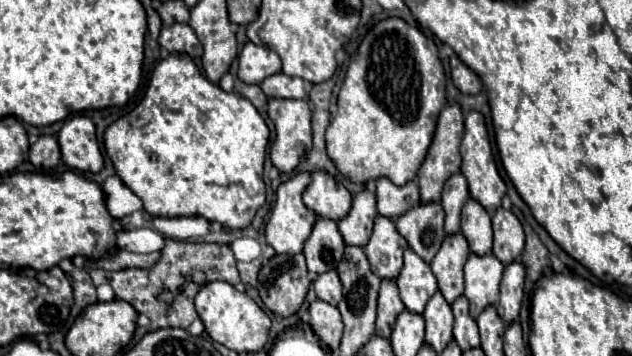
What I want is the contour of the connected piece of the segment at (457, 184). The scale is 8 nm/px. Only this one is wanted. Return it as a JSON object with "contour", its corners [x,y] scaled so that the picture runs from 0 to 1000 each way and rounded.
{"contour":[[[731,483],[715,489],[706,517],[703,517],[703,539],[699,539],[699,579],[706,596],[706,657],[725,652],[728,646],[728,596],[734,567],[741,562],[744,539],[741,539],[741,511],[734,500]]]}

